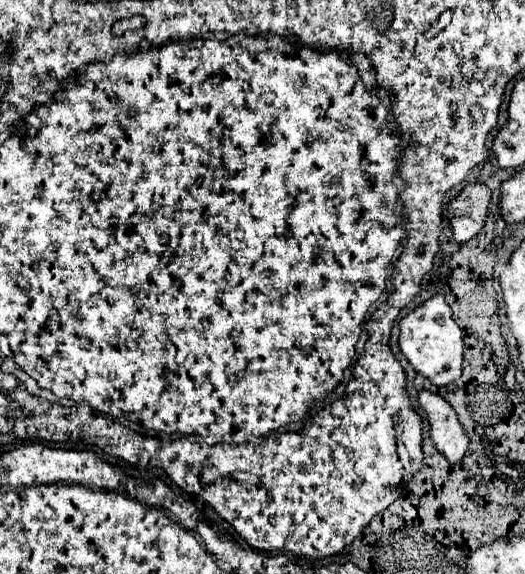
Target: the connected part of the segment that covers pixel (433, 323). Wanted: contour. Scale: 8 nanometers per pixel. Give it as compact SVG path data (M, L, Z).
M435 295L417 309L409 311L401 319L401 337L399 347L403 355L409 359L413 369L425 375L433 385L445 387L455 383L463 371L463 331L451 317L451 307L445 303L443 295Z

